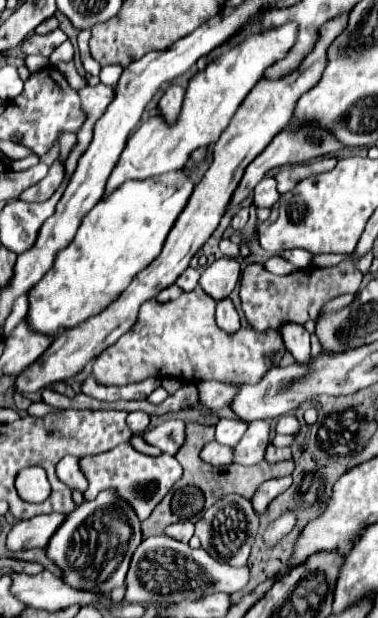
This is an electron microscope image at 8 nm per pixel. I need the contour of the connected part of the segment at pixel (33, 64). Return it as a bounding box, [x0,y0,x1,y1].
[25,55,50,73]

